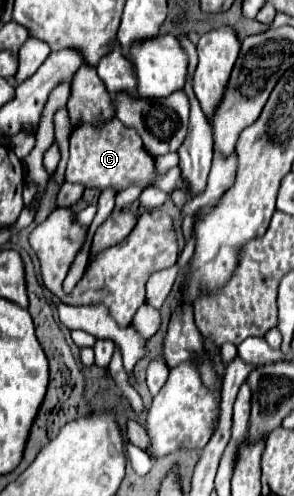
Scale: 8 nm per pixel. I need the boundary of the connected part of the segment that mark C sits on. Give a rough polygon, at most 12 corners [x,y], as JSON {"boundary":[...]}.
{"boundary":[[119,120],[71,134],[69,180],[123,190],[175,190],[179,168],[157,178],[155,158]]}

